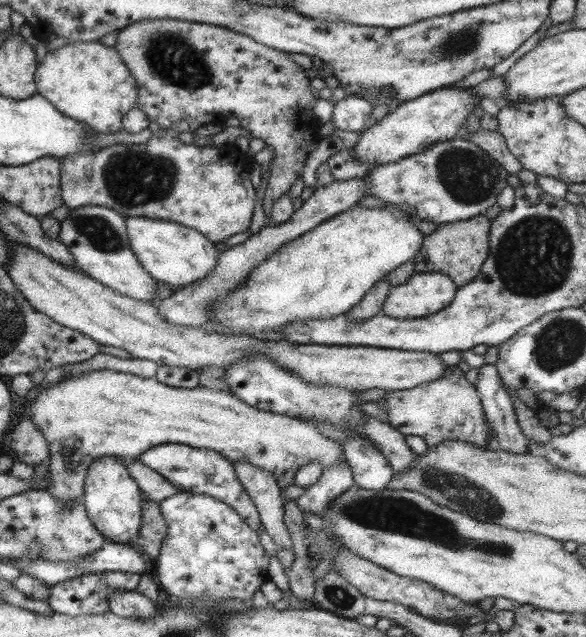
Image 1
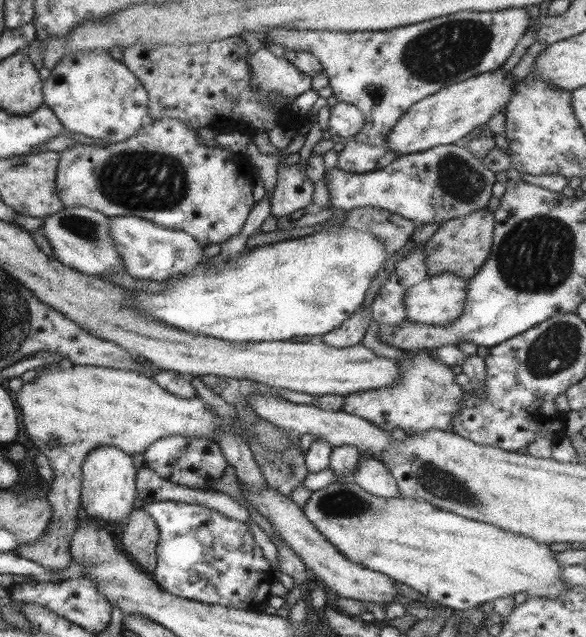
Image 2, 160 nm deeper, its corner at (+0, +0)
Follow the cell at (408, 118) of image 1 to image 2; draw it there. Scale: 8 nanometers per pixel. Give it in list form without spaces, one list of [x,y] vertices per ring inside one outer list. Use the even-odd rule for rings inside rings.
[[[495,69],[445,86],[411,105],[387,135],[385,146],[394,153],[405,155],[423,152],[435,146],[458,144],[474,128],[485,124],[493,114],[501,112],[501,108],[513,96],[515,85],[509,73]]]

